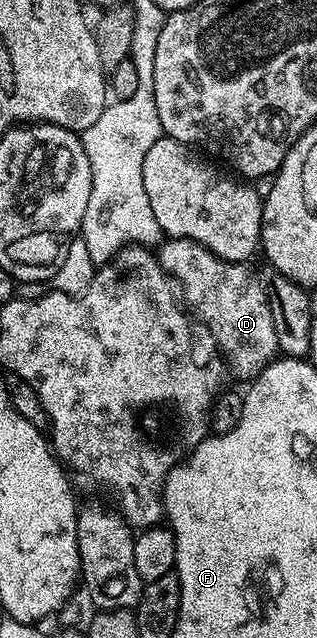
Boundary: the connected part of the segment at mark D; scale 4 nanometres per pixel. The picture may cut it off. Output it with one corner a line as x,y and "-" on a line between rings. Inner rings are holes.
167,237
157,247
156,257
162,271
180,287
181,301
192,314
194,309
193,317
198,317
210,329
236,377
253,380
269,362
279,357
276,324
272,324
266,283
249,270
249,265
225,262
204,248
204,244
196,244
187,238

